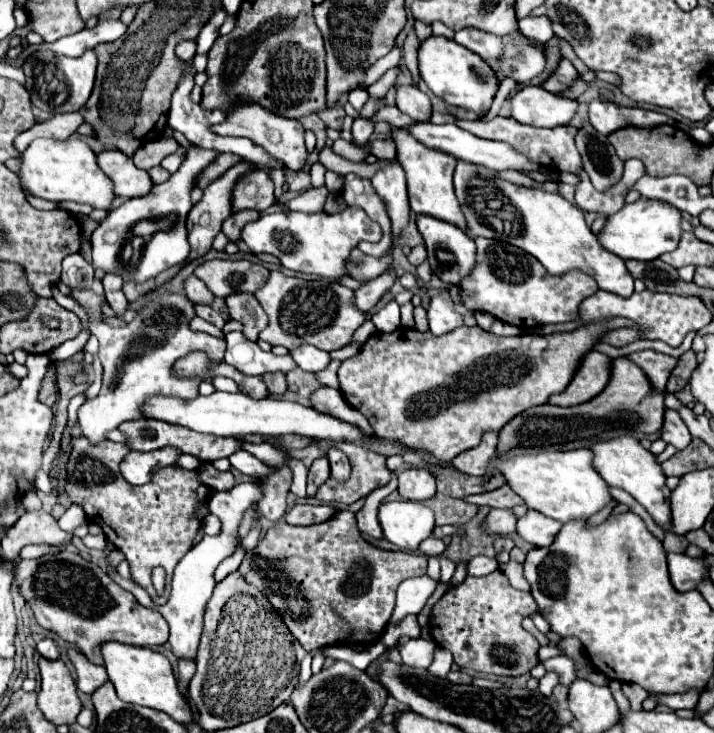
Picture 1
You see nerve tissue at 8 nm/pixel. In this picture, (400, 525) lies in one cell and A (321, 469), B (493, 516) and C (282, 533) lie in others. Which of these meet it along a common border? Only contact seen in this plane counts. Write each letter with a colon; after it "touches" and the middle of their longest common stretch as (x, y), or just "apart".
A: apart
B: apart
C: touches (405, 550)

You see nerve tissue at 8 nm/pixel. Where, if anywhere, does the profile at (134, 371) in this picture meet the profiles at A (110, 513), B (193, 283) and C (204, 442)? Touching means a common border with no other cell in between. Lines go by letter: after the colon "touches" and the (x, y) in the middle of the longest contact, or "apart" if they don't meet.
A: touches (92, 444)
B: touches (189, 300)
C: touches (129, 420)

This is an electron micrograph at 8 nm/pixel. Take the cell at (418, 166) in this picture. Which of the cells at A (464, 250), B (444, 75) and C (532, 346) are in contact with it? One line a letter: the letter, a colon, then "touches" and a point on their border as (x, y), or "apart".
A: touches (444, 221)
B: apart
C: apart

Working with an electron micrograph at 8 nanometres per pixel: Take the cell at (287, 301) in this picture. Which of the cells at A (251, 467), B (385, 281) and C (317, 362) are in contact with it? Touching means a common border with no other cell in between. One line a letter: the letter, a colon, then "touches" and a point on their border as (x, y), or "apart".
A: apart
B: touches (357, 305)
C: touches (311, 345)

